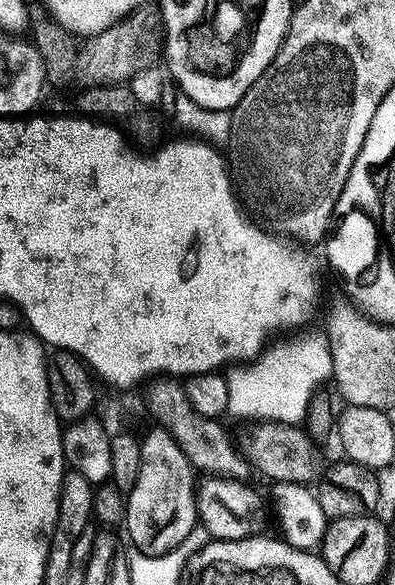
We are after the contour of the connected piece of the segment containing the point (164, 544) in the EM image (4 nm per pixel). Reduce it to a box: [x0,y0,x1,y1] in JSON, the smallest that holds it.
[124,427,198,557]

